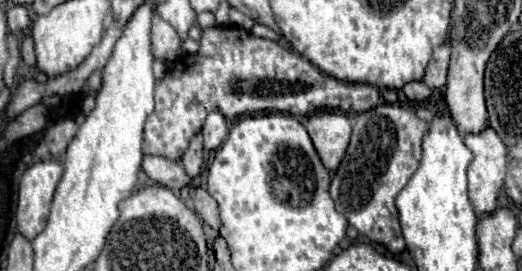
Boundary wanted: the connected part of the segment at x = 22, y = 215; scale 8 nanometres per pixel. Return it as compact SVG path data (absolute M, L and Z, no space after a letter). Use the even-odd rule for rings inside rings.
M55 160L37 162L29 166L19 184L19 206L17 206L17 230L33 240L49 218L49 206L55 188L63 176L63 166Z

